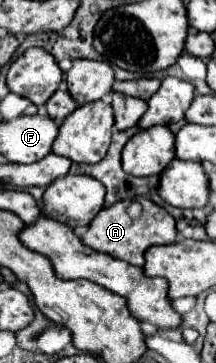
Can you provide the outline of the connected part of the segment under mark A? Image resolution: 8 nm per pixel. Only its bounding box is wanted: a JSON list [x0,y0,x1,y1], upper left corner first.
[81,198,177,266]

